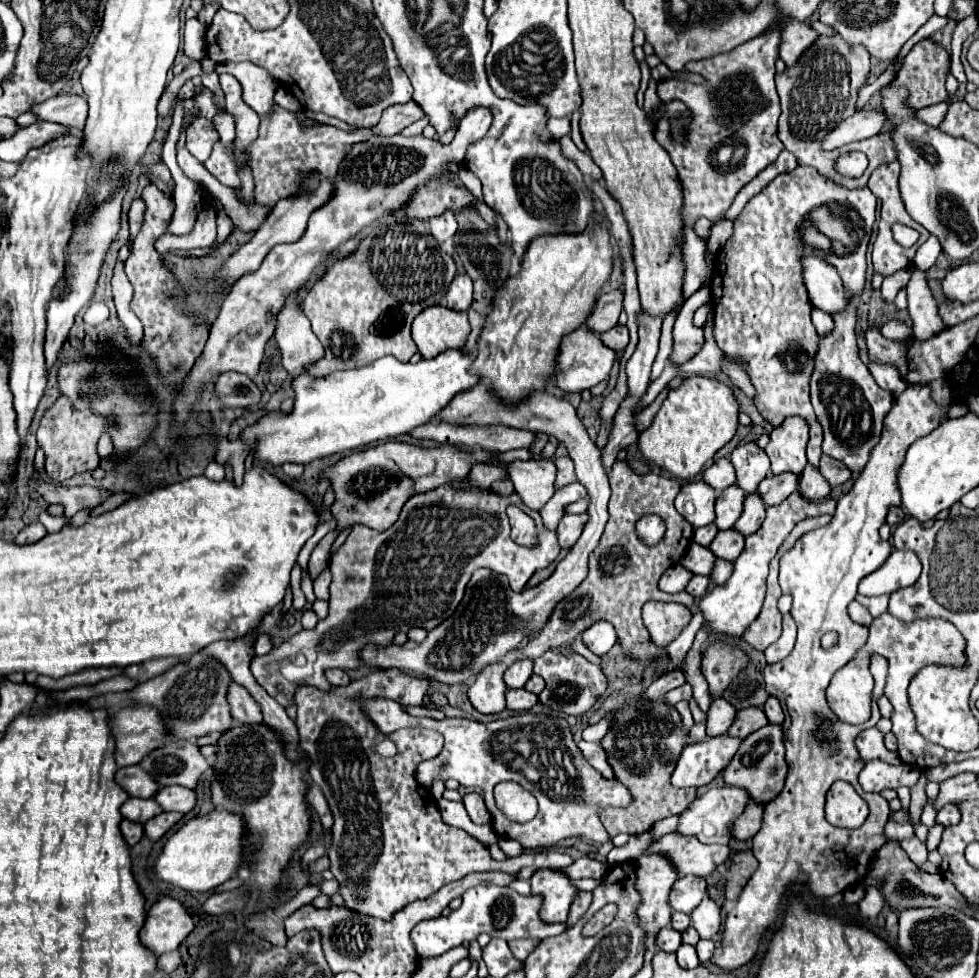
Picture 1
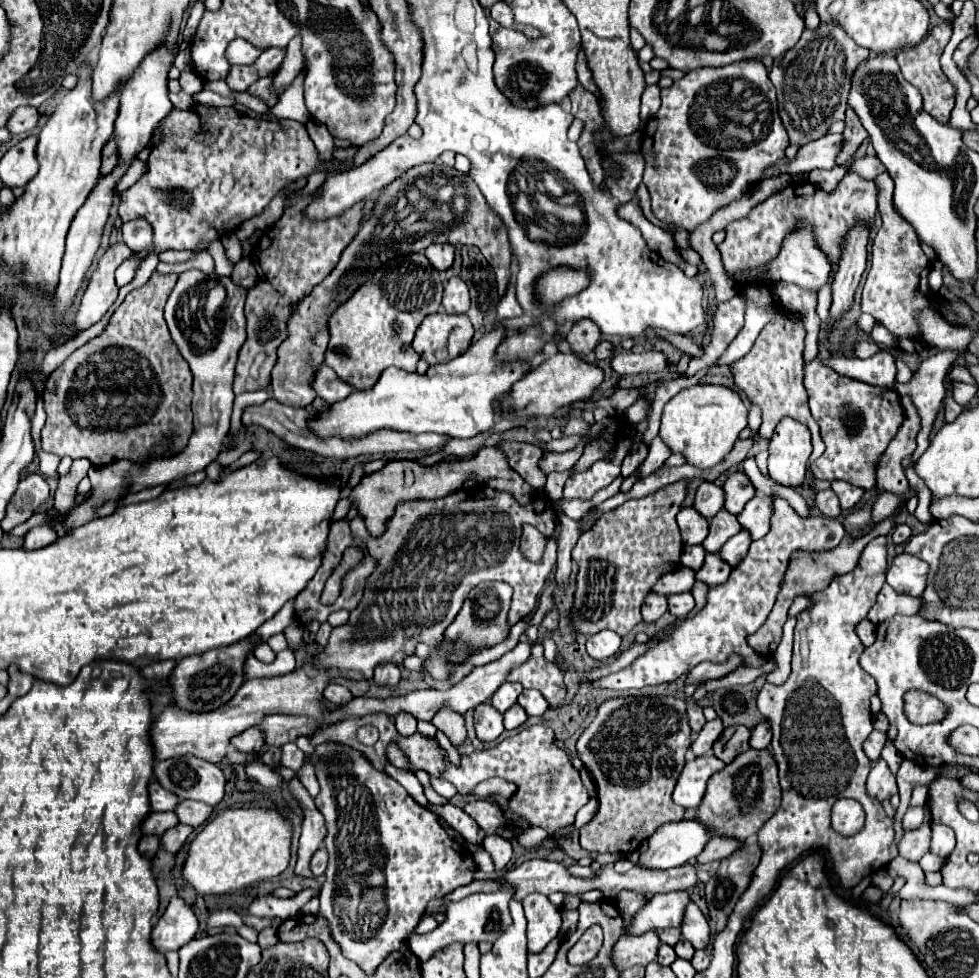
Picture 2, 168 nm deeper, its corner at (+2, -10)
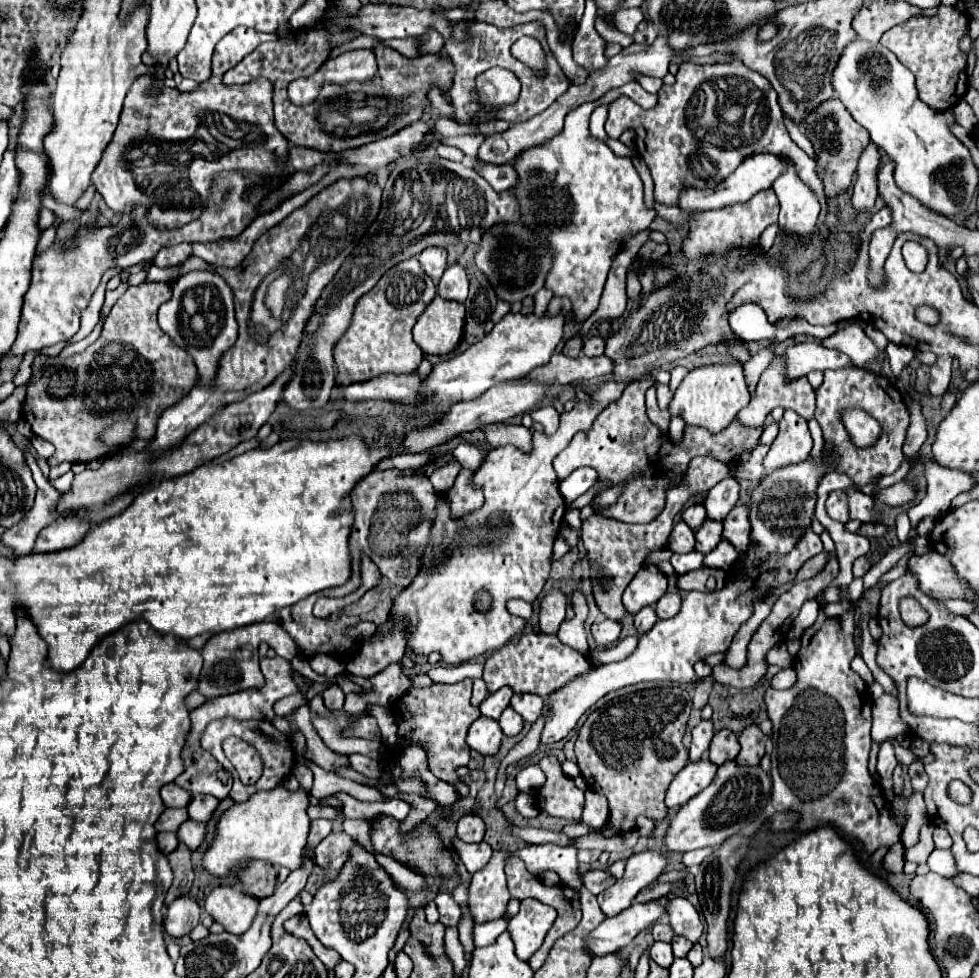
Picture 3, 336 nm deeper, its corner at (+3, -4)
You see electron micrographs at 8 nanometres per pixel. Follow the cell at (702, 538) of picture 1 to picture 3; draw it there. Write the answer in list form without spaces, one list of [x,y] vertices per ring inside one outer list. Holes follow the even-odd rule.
[[[689,552],[689,554],[673,554],[671,556],[671,566],[673,566],[673,570],[675,570],[675,574],[677,576],[681,576],[681,574],[687,574],[687,572],[691,572],[691,570],[697,570],[697,568],[701,568],[703,564],[703,554],[701,552]]]

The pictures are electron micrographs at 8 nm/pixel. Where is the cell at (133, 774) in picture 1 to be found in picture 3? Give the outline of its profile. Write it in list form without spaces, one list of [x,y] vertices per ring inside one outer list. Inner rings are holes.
[[[171,782],[165,788],[161,788],[161,798],[163,798],[165,806],[175,808],[175,806],[187,806],[193,796],[187,790],[183,790],[183,788],[179,788],[177,784]]]

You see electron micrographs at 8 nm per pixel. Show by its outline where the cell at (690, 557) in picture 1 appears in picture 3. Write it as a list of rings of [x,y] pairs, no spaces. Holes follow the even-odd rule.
[[[643,566],[629,588],[623,592],[623,606],[627,614],[637,614],[645,606],[653,606],[667,592],[667,578],[655,566]]]

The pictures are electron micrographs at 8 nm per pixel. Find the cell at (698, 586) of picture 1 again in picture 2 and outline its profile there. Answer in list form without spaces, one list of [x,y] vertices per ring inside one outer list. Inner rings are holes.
[[[684,592],[684,594],[672,594],[668,596],[668,610],[674,614],[674,616],[686,616],[692,608],[694,608],[694,598],[690,592]]]

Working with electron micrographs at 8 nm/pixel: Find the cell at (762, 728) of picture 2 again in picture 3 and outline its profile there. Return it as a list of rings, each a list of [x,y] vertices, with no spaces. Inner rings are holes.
[[[749,726],[739,734],[739,756],[735,758],[739,764],[759,764],[765,754],[765,734],[759,726]]]

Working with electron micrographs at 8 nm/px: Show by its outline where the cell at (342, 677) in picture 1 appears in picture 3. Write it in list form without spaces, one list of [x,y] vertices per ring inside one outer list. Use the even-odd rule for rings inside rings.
[[[337,684],[329,686],[329,688],[323,692],[325,708],[327,708],[327,710],[331,710],[331,712],[341,710],[341,708],[343,708],[343,700],[345,700],[345,694],[343,694],[343,690],[341,690]]]

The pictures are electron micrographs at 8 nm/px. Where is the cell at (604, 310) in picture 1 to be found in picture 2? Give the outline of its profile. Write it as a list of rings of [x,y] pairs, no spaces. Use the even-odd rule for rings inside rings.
[[[586,318],[572,326],[572,330],[566,334],[566,340],[570,342],[572,352],[584,356],[594,350],[594,346],[600,342],[600,336],[602,336],[602,332],[600,332],[600,328],[596,328],[596,322]]]

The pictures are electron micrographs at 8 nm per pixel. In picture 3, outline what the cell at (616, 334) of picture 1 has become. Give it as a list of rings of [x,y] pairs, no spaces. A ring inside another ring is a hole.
[[[601,336],[585,338],[585,344],[583,344],[585,356],[603,356],[603,350],[605,350],[605,340]]]

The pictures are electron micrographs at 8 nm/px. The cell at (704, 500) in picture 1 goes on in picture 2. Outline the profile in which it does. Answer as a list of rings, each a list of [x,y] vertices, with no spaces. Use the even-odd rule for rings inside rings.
[[[684,506],[678,516],[678,526],[684,544],[702,544],[708,536],[708,518],[704,518],[694,506]]]

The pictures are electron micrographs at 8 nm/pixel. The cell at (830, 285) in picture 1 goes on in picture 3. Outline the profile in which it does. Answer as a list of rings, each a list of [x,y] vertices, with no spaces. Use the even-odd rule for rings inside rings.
[[[787,160],[787,172],[783,172],[783,176],[773,182],[773,192],[781,204],[779,226],[799,236],[807,236],[817,224],[821,204],[815,200],[811,188],[803,184],[791,160]]]

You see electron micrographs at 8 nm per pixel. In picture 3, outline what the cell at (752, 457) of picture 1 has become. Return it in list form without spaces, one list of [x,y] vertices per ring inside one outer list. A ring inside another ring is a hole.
[[[725,478],[717,486],[713,486],[707,492],[707,498],[703,502],[707,510],[709,520],[725,520],[725,516],[731,512],[731,508],[737,504],[739,498],[739,484],[735,478]]]

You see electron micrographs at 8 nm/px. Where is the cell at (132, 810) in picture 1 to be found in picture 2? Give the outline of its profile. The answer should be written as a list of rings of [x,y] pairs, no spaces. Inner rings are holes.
[[[150,812],[144,818],[144,822],[140,824],[140,830],[142,830],[142,834],[162,836],[168,828],[172,828],[176,824],[178,824],[178,818],[174,812]]]

